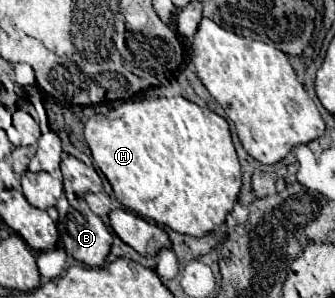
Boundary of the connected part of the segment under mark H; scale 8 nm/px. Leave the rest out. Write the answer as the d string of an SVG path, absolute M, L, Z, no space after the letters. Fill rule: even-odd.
M185 97L157 99L157 101L125 101L111 109L107 115L95 115L85 125L85 141L91 149L95 165L109 179L115 199L129 211L149 217L149 220L171 227L177 233L203 237L215 225L225 223L233 205L237 203L243 179L239 159L231 141L227 121L203 109Z

